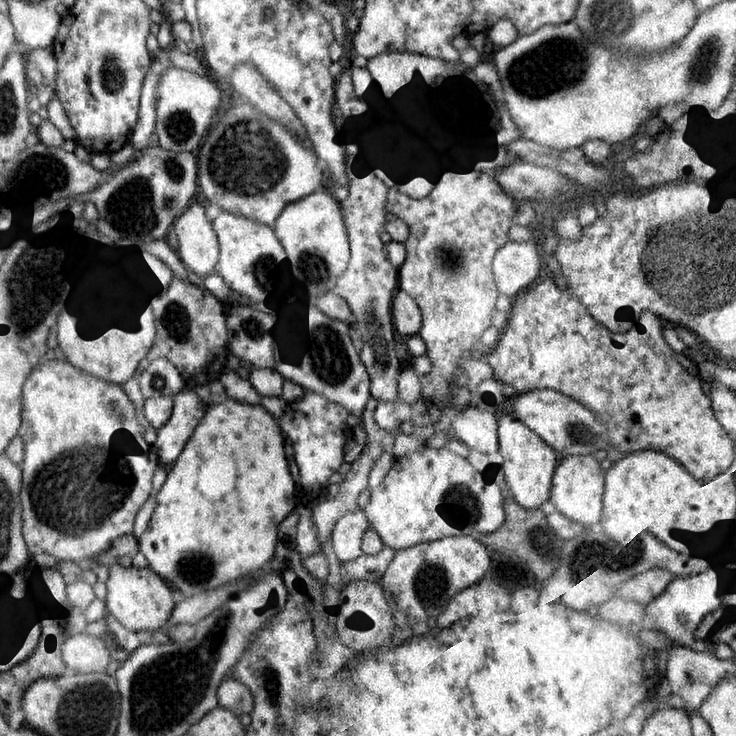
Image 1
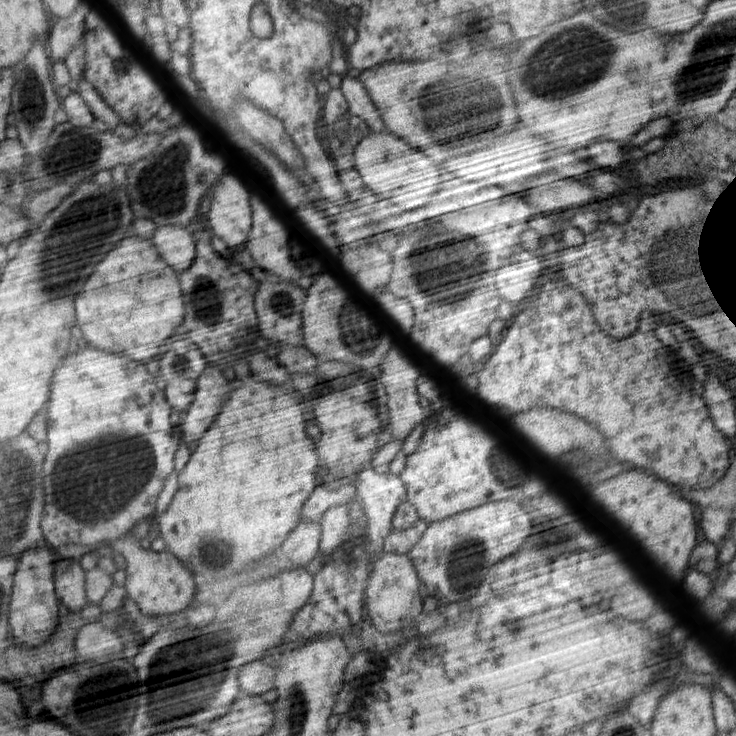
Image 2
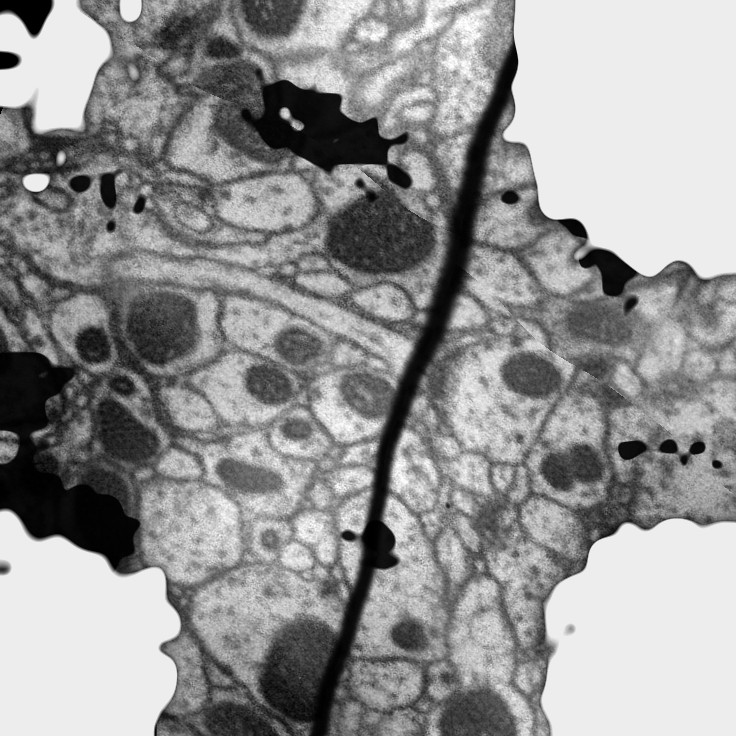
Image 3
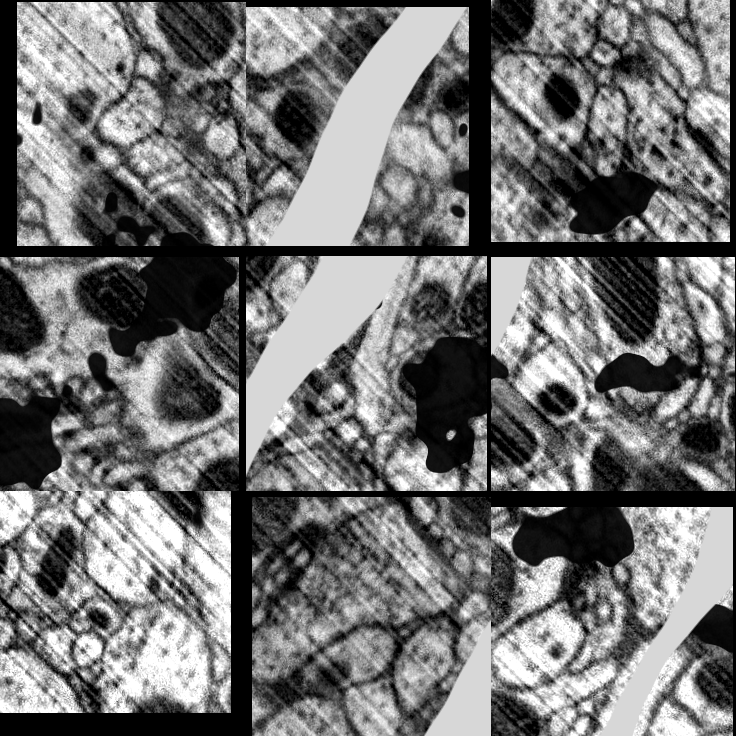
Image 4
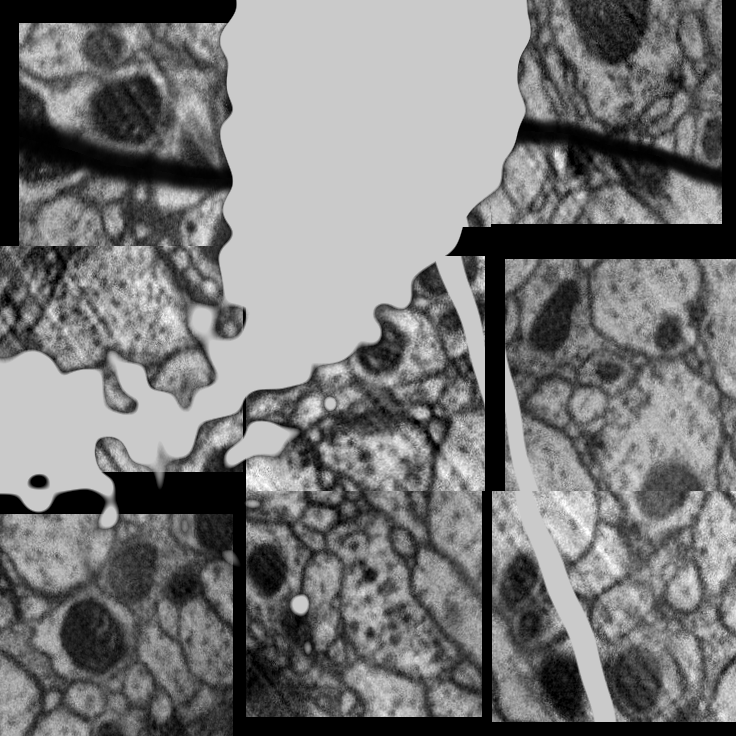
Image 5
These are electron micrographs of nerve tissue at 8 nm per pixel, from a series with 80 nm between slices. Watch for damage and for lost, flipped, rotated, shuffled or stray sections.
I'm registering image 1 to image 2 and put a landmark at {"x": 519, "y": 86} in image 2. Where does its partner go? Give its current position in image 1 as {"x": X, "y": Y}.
{"x": 518, "y": 83}

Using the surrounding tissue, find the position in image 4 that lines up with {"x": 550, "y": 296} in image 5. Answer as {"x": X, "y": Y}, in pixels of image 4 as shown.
{"x": 46, "y": 548}

